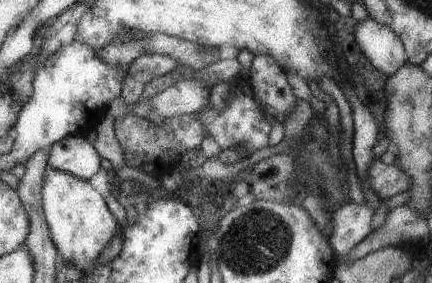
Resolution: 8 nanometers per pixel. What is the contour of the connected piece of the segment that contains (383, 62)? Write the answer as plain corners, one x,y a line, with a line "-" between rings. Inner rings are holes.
370,16
356,25
356,43
371,65
387,75
398,73
408,64
408,53
401,37

